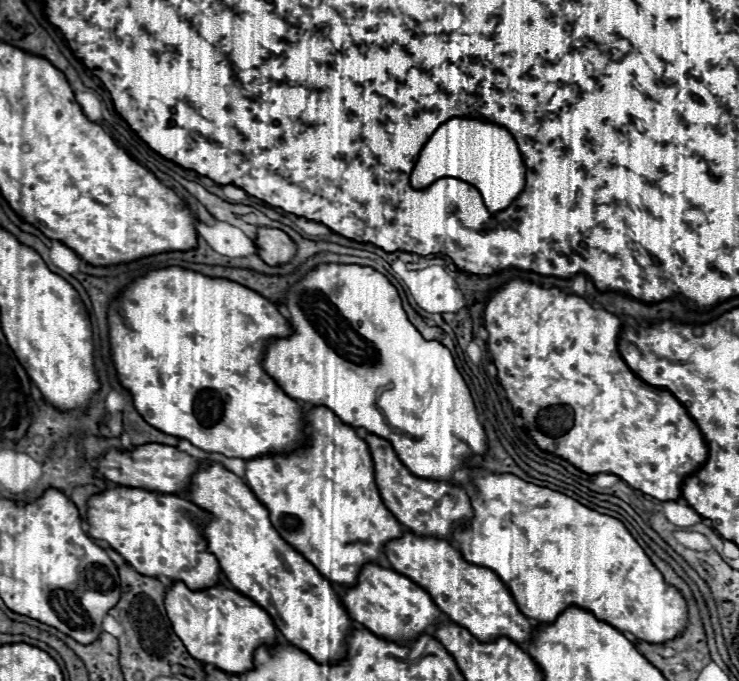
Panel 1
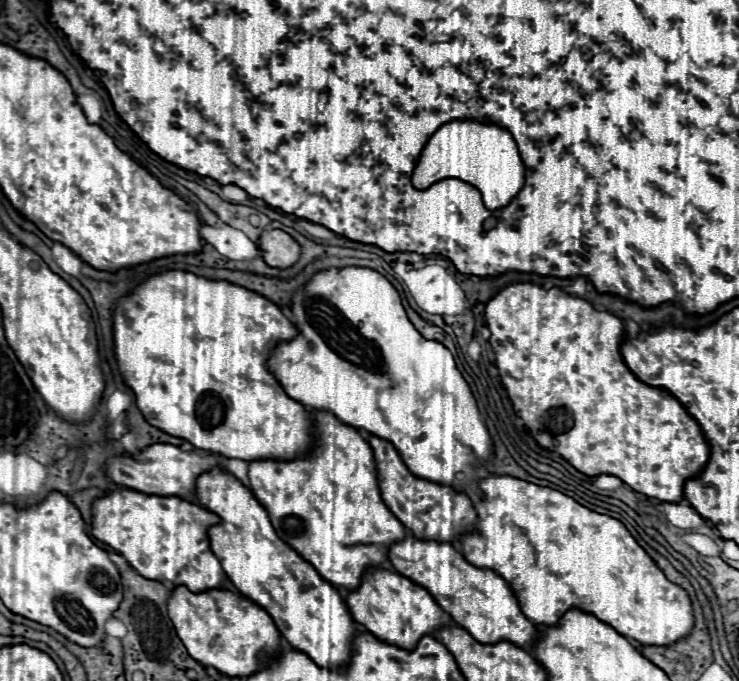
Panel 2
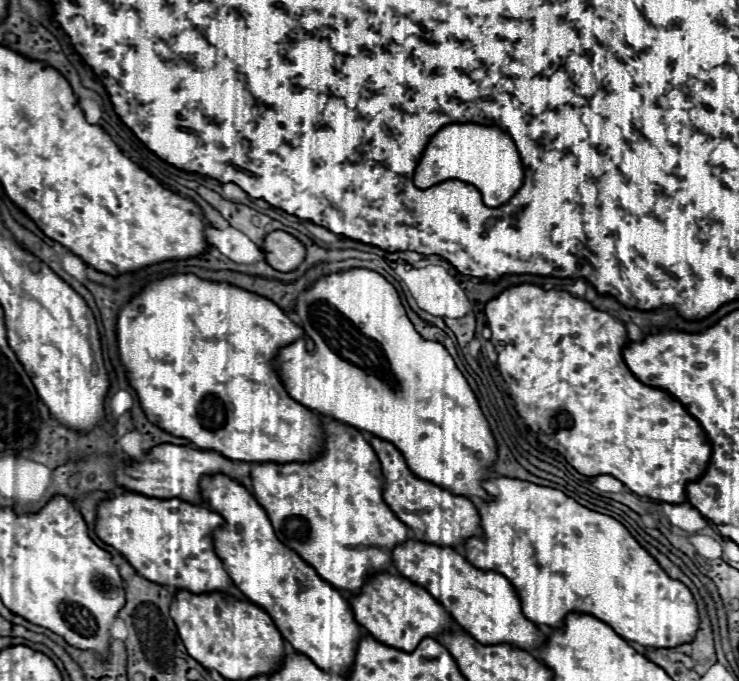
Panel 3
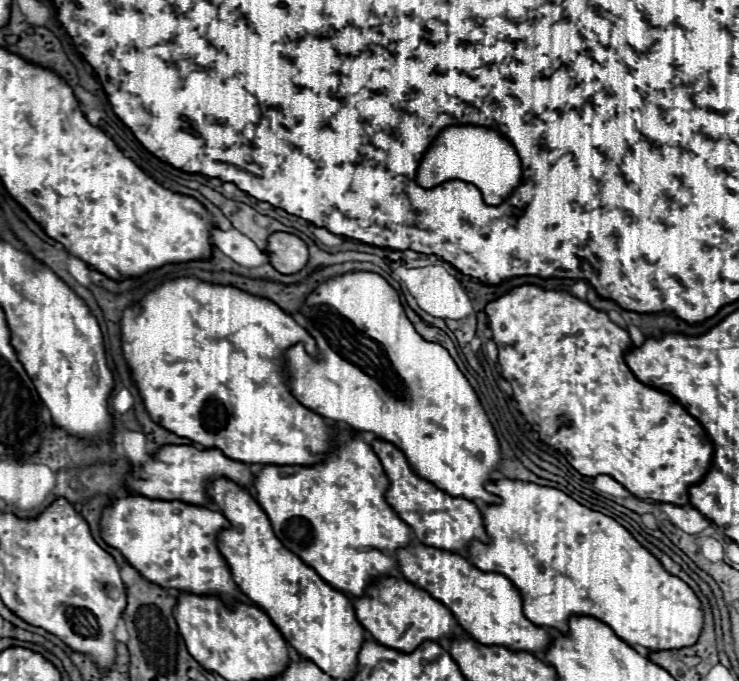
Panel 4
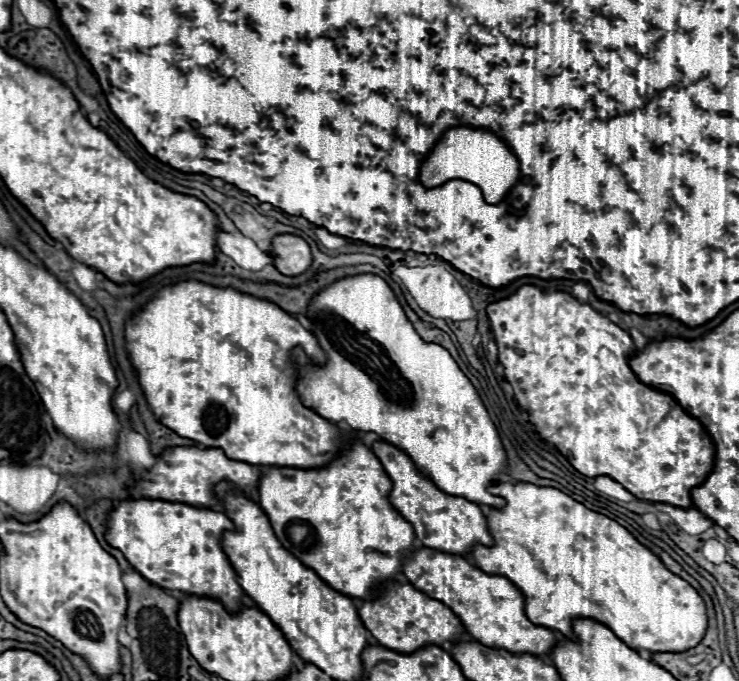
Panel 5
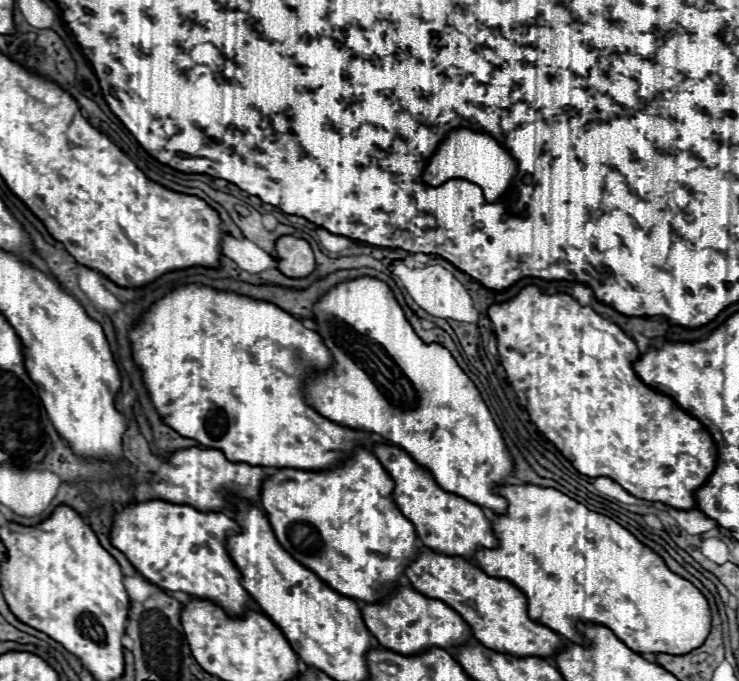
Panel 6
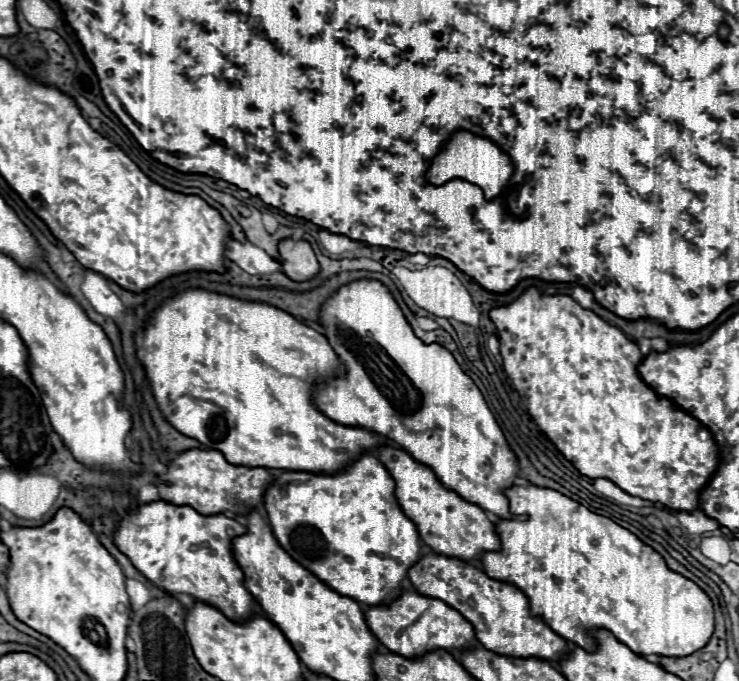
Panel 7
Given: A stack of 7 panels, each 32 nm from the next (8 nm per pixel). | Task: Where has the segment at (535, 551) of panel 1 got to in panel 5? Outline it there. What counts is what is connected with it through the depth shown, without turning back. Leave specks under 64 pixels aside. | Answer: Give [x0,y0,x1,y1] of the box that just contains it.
[472,482,708,652]

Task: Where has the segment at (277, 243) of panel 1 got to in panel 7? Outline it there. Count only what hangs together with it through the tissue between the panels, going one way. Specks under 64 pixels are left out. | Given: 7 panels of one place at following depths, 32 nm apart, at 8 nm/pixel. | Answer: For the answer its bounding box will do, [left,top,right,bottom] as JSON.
[278,238,320,282]

